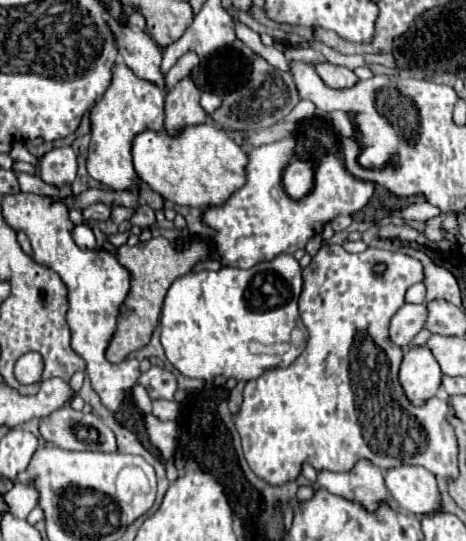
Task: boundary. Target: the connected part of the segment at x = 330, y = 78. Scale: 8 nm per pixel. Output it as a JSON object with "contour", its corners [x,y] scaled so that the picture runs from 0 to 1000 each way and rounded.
{"contour":[[[685,115],[676,122],[685,144],[706,159],[706,163],[719,163],[719,166],[736,166],[736,163],[753,163],[762,159],[762,152],[770,152],[770,144],[762,140],[758,129],[740,126],[740,122],[719,122],[710,115]]]}

